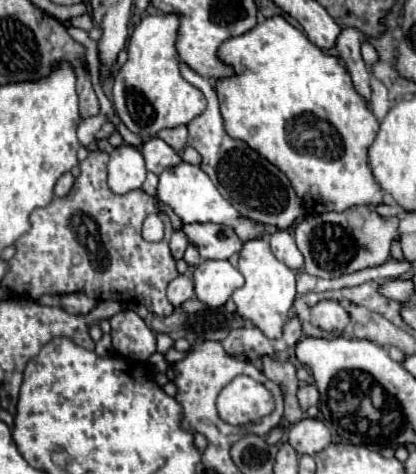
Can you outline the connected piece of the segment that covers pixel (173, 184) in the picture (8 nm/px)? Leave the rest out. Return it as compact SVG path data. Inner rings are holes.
M179 163L179 167L173 167L171 171L163 171L163 175L159 175L159 187L157 187L159 199L163 203L167 203L183 223L221 223L231 227L237 237L241 241L247 239L255 239L255 237L265 237L267 235L267 227L259 221L253 221L249 217L243 217L219 191L217 187L211 183L211 179L197 167L197 165L189 165L189 163Z

